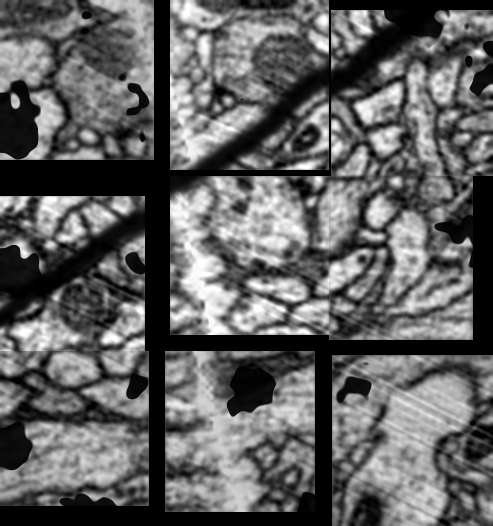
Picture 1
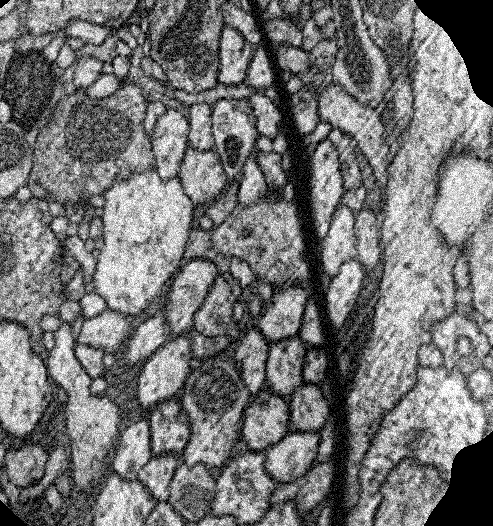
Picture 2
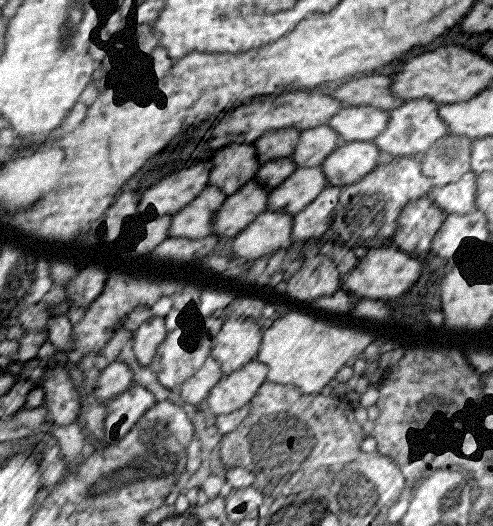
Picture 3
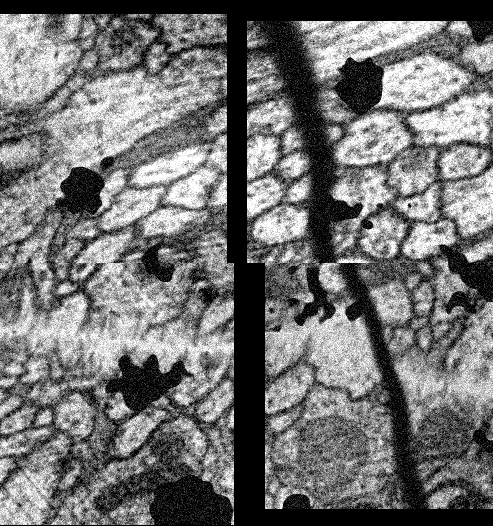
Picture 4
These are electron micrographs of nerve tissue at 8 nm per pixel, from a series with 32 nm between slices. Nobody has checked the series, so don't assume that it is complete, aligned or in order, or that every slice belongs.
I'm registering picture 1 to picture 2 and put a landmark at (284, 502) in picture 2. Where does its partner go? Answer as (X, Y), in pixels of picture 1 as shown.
(31, 385)

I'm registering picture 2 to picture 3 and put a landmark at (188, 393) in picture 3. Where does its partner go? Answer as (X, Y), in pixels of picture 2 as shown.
(202, 108)

